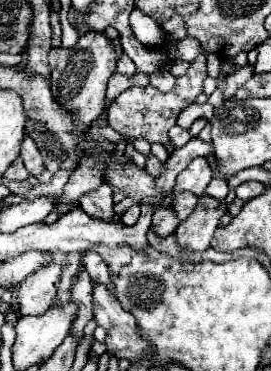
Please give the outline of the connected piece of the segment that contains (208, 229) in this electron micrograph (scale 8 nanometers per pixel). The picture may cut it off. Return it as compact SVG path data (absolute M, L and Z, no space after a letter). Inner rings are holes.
M206 194L198 198L198 206L194 208L194 212L184 222L180 222L176 230L178 244L182 248L190 248L196 252L210 248L212 234L224 212L226 212L226 200L216 200Z

